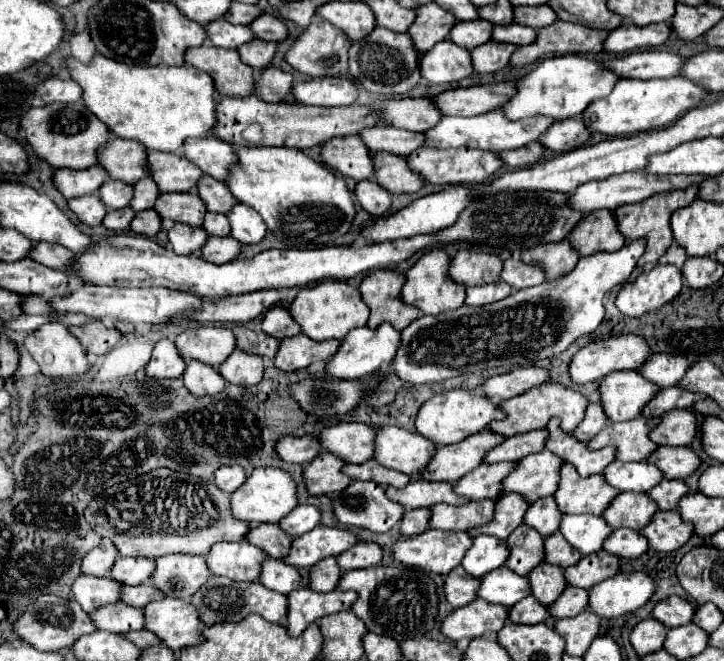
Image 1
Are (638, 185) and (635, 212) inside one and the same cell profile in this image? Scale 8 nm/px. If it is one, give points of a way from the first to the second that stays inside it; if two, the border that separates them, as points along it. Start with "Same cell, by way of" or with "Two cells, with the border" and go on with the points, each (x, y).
Two cells, with the border (612, 210), (620, 205), (642, 202), (644, 199), (660, 193), (666, 194), (697, 187)

